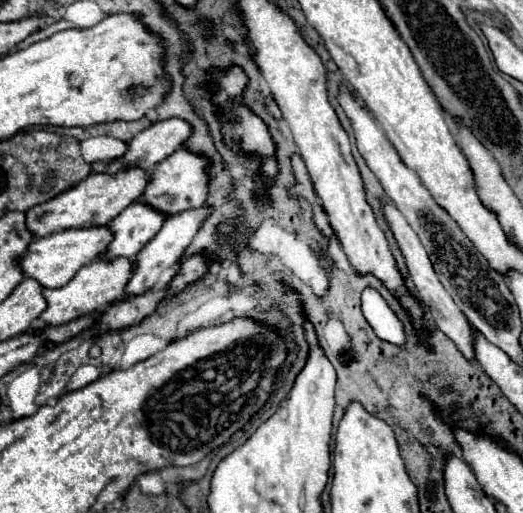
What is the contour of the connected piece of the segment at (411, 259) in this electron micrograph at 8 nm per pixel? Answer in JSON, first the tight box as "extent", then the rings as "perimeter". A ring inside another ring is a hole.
{"extent":[384,204,476,362],"perimeter":[[[386,204],[386,206],[384,206],[384,218],[386,218],[386,222],[390,224],[390,228],[392,228],[392,232],[394,232],[394,238],[396,238],[396,242],[398,242],[398,246],[400,246],[404,258],[406,258],[406,268],[408,268],[408,274],[410,274],[410,278],[412,278],[416,290],[418,290],[420,300],[422,300],[426,306],[430,306],[428,310],[432,312],[432,318],[434,318],[434,322],[436,322],[436,328],[438,328],[442,334],[446,334],[446,336],[456,344],[456,348],[462,352],[462,356],[464,356],[466,360],[476,362],[476,358],[474,358],[476,352],[474,352],[474,344],[472,344],[472,342],[474,342],[474,328],[468,324],[466,316],[458,310],[458,306],[454,304],[454,300],[450,298],[450,294],[448,294],[448,292],[444,290],[444,286],[440,284],[440,280],[438,280],[438,276],[436,276],[436,272],[434,272],[434,268],[432,268],[430,256],[428,256],[428,252],[424,250],[420,238],[416,236],[416,232],[410,228],[410,224],[406,222],[406,218],[400,214],[400,210],[398,210],[394,204]]]}

